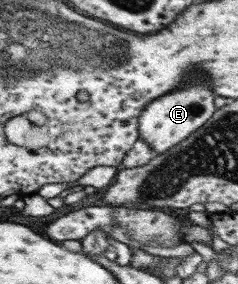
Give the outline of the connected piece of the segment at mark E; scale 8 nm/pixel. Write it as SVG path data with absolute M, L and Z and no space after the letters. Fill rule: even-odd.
M191 77L189 83L179 87L175 91L168 91L158 98L146 103L140 111L138 117L138 137L154 151L155 155L163 153L175 144L182 142L189 134L193 133L198 127L211 117L216 110L213 104L213 93L211 85L203 77Z

